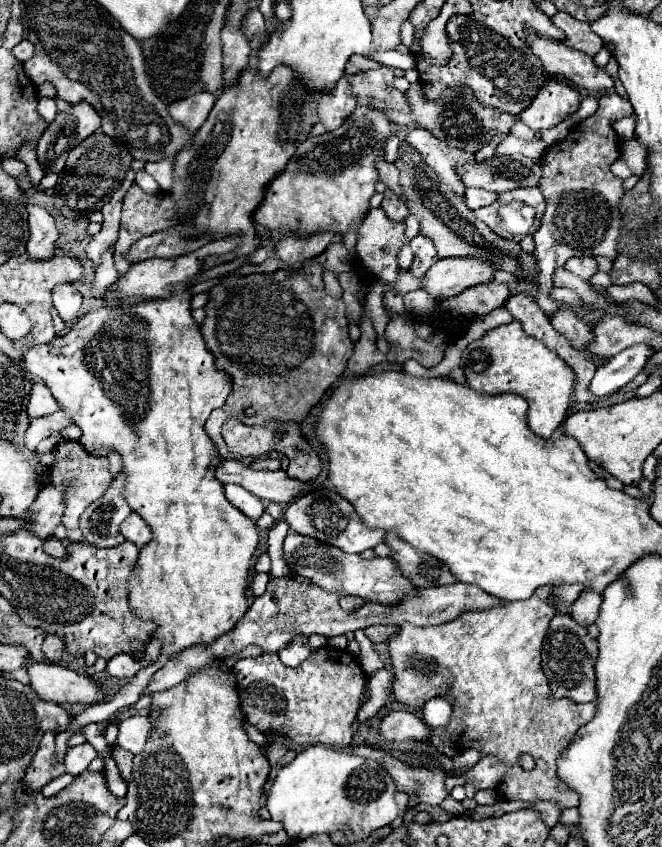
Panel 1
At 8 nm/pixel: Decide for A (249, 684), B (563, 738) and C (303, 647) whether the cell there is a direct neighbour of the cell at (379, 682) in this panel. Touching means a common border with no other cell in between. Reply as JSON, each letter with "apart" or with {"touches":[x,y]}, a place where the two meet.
{"A":{"touches":[358,711]},"B":{"touches":[391,683]},"C":"apart"}

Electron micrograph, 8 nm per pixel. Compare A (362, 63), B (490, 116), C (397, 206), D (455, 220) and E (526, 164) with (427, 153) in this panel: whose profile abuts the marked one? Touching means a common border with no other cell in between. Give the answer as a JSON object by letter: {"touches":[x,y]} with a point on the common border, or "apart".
{"A":"apart","B":{"touches":[445,140]},"C":"apart","D":{"touches":[433,170]},"E":{"touches":[460,175]}}

